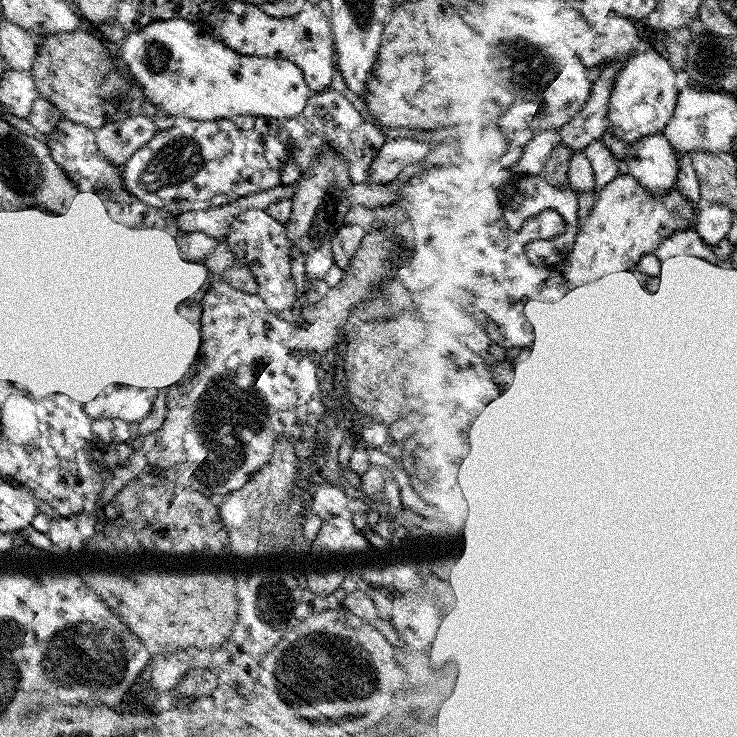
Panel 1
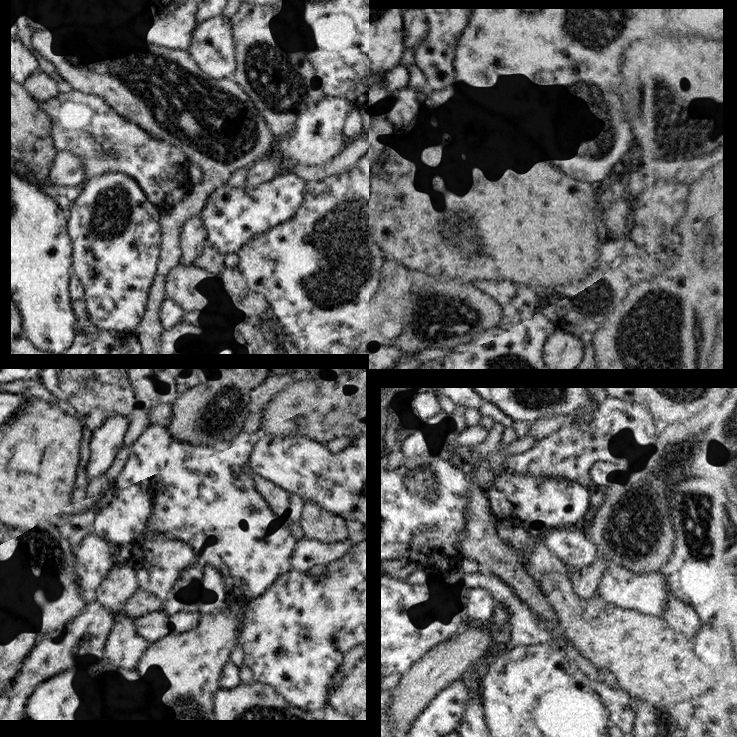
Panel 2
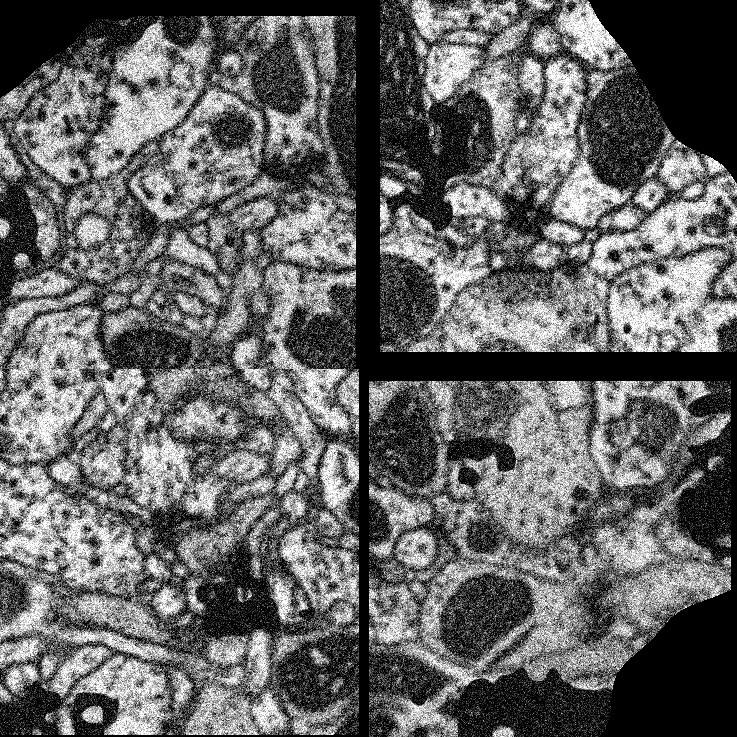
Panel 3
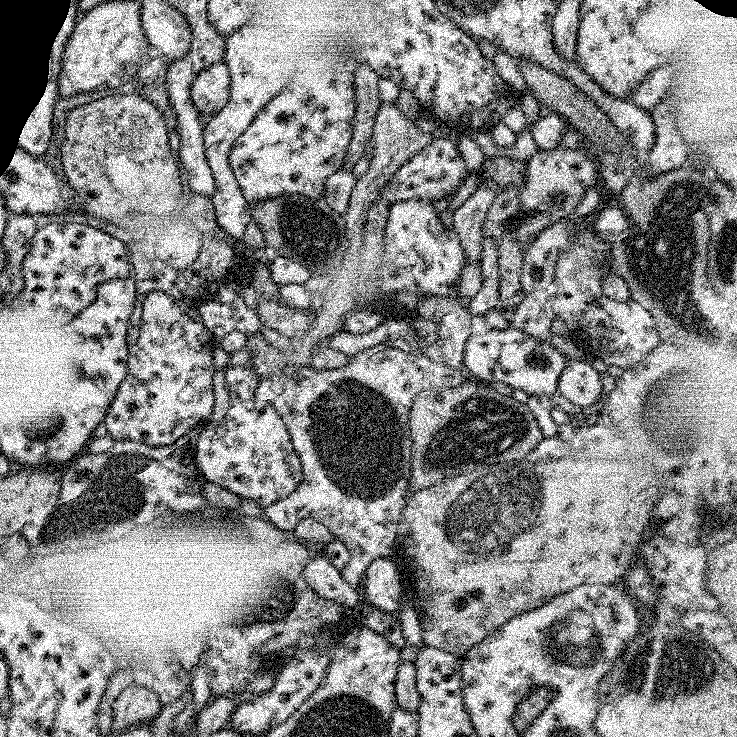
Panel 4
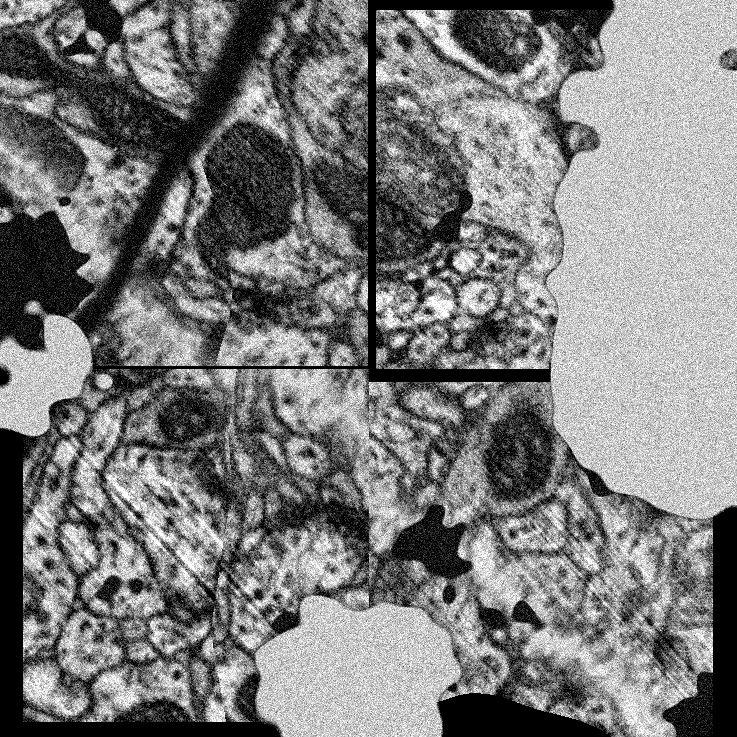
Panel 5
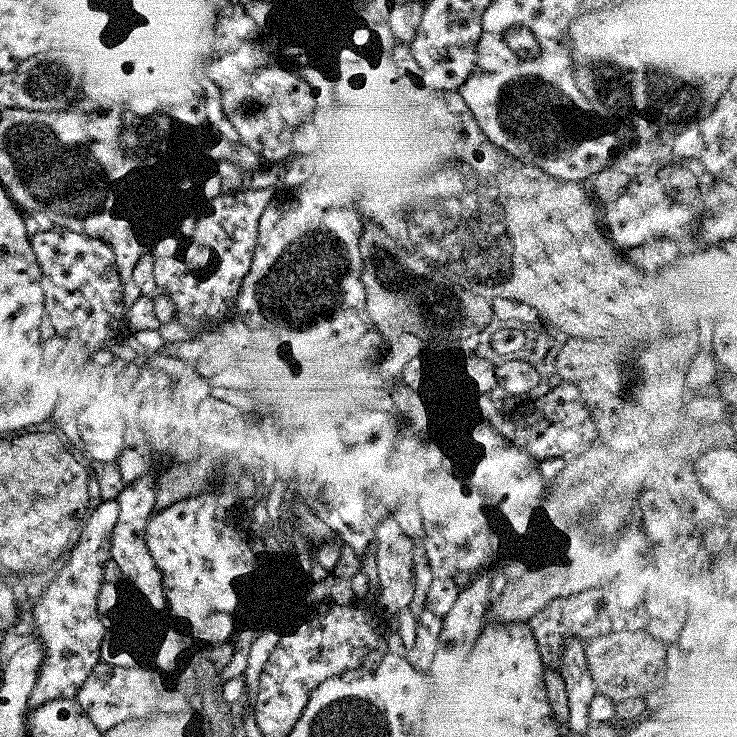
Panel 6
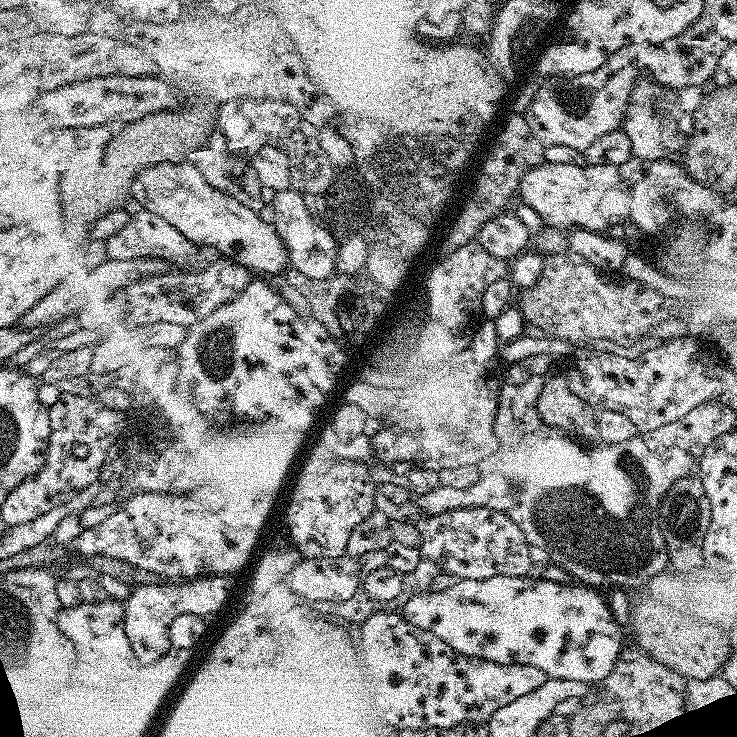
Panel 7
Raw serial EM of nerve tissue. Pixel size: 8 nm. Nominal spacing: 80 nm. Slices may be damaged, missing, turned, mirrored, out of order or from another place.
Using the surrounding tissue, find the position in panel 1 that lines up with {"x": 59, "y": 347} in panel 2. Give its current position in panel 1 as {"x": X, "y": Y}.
{"x": 300, "y": 97}

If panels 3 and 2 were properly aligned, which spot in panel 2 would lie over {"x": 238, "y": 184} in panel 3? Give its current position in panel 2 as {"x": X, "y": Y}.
{"x": 157, "y": 243}

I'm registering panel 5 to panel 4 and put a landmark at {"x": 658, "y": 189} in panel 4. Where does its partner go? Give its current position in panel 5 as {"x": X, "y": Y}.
{"x": 480, "y": 487}

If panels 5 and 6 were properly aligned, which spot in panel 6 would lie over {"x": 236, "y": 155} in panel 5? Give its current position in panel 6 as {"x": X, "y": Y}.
{"x": 307, "y": 252}

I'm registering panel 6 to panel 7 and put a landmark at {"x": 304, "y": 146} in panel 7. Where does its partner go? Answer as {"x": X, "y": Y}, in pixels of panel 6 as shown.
{"x": 527, "y": 339}

